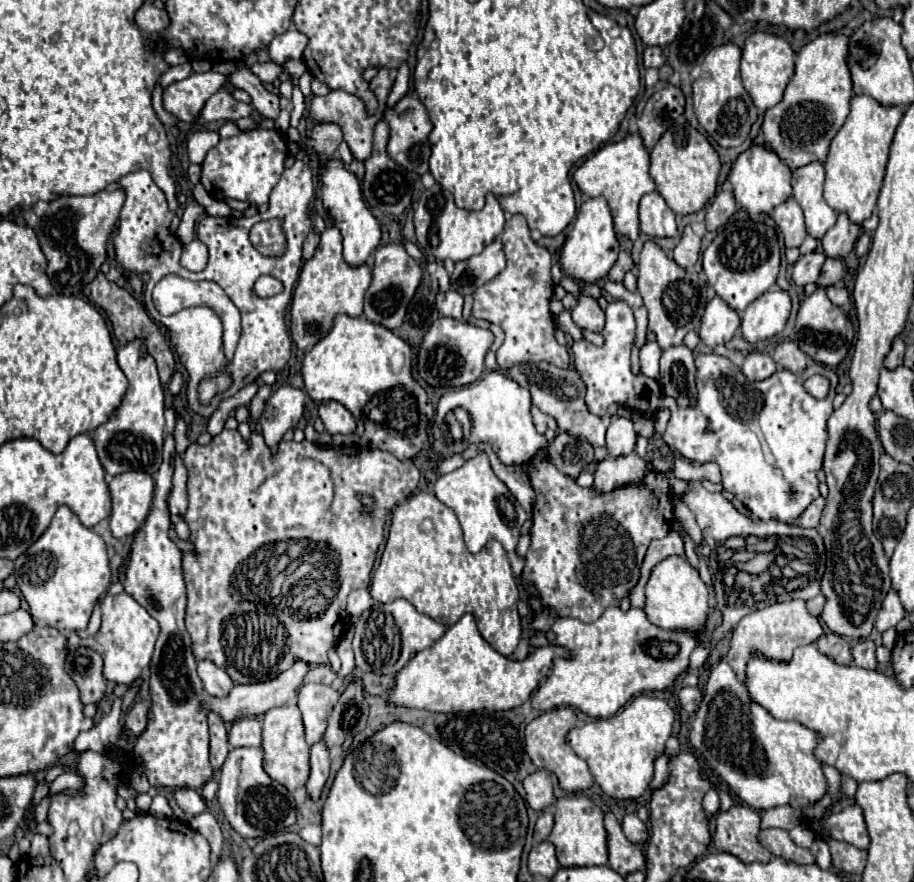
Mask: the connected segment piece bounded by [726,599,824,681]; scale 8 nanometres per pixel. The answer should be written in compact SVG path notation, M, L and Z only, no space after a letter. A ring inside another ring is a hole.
M786 601L786 603L776 603L770 607L764 607L760 611L754 611L746 617L740 619L740 623L736 625L736 629L732 631L732 641L730 641L730 651L726 655L726 661L732 665L734 673L738 675L740 681L746 679L744 669L746 669L746 659L750 653L758 653L770 659L790 659L792 651L798 645L810 645L814 643L820 635L824 633L822 623L818 617L814 617L808 607L806 601Z

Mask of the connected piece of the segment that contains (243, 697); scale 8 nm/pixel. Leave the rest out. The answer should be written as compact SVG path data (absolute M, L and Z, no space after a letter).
M296 661L290 669L286 669L284 673L276 675L270 681L264 683L252 683L252 685L234 685L228 697L222 699L206 699L204 709L208 711L216 711L224 721L232 723L240 717L256 717L256 715L264 715L268 709L278 707L278 705L294 705L296 703L296 691L302 683L302 679L306 677L306 673L310 671L310 665L306 661Z

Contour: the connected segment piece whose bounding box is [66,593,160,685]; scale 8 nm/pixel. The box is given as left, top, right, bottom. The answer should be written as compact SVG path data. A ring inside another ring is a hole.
M106 593L100 599L100 609L102 609L102 625L100 631L92 637L82 639L75 632L67 639L67 649L71 651L80 645L88 645L90 649L96 649L104 662L103 675L109 682L115 684L132 683L140 671L150 663L152 651L154 651L154 641L160 633L158 621L128 593L118 593L110 595Z

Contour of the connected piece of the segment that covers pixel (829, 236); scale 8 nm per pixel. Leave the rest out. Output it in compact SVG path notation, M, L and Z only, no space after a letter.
M838 213L836 225L828 229L826 235L822 237L822 249L826 257L846 257L854 249L858 237L860 237L860 225L850 221L846 213Z

